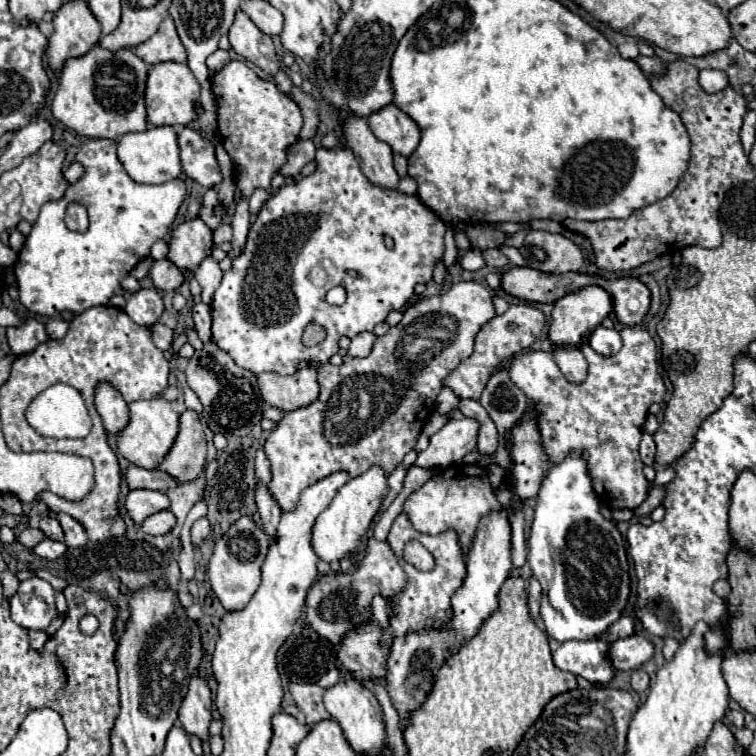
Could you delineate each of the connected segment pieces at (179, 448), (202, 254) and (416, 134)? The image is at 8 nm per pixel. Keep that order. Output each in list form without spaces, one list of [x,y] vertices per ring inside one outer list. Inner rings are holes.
[[[186,410],[180,414],[180,430],[172,450],[166,454],[164,462],[160,462],[158,470],[172,474],[176,482],[188,484],[194,482],[206,466],[206,438],[198,414]]]
[[[200,218],[182,222],[172,230],[168,248],[168,260],[184,274],[192,274],[212,254],[212,230]]]
[[[394,104],[382,108],[380,112],[374,112],[368,118],[368,126],[372,126],[376,138],[386,142],[392,152],[402,156],[410,156],[420,142],[420,130],[416,122]]]

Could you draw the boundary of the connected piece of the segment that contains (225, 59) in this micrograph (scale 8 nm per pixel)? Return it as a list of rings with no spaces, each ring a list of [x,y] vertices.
[[[216,50],[216,52],[206,60],[210,74],[216,74],[216,72],[222,70],[228,62],[230,62],[230,56],[228,56],[228,52],[224,52],[224,50]]]

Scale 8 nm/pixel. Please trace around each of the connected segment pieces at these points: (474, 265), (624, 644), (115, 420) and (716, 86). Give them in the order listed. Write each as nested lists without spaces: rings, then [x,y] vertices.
[[[470,248],[462,260],[460,260],[460,266],[464,270],[480,270],[482,266],[486,266],[486,260],[484,260],[484,252],[480,248]]]
[[[630,636],[624,640],[614,640],[608,644],[608,658],[614,670],[636,670],[646,660],[652,658],[654,646],[646,638]]]
[[[100,382],[100,386],[96,386],[94,402],[108,432],[118,434],[128,424],[128,404],[118,390],[108,386],[108,382]]]
[[[702,70],[700,72],[700,86],[706,92],[720,92],[728,86],[728,76],[720,74],[720,70]]]

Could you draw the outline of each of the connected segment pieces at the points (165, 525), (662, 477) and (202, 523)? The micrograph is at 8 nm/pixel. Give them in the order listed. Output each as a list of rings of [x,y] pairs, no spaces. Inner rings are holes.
[[[160,510],[142,522],[142,530],[150,536],[164,536],[174,528],[174,524],[176,524],[174,514],[170,510]]]
[[[666,468],[666,470],[660,470],[660,472],[656,472],[656,478],[654,478],[654,482],[650,484],[650,488],[666,486],[666,484],[668,484],[672,478],[674,478],[674,468]]]
[[[200,518],[192,524],[192,544],[200,546],[202,540],[206,540],[210,536],[210,524],[208,518]]]

